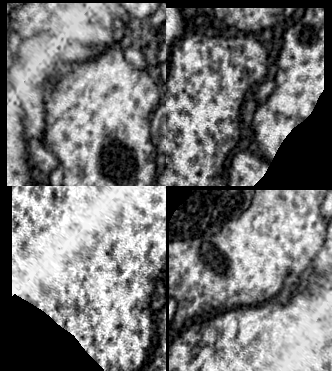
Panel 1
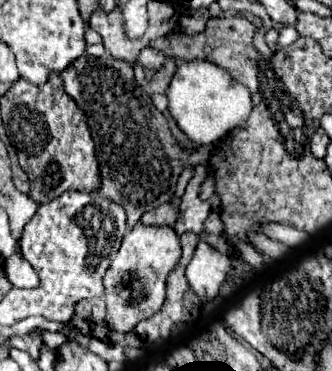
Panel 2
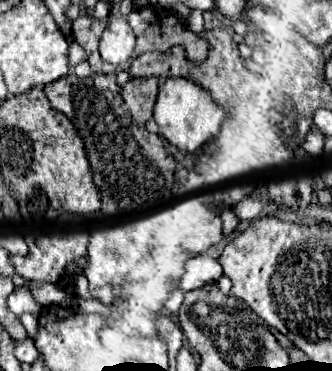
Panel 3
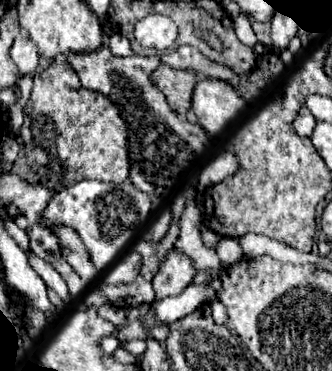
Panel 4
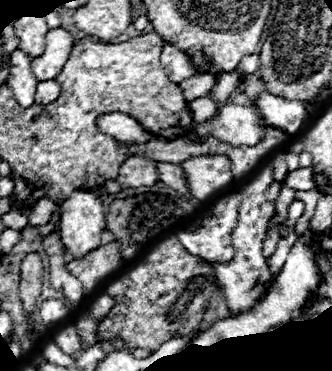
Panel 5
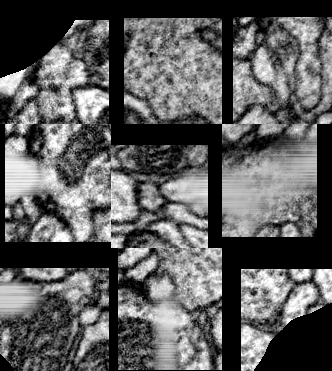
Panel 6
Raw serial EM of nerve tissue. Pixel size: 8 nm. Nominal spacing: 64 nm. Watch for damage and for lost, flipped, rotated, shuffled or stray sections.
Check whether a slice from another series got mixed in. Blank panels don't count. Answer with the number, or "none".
1

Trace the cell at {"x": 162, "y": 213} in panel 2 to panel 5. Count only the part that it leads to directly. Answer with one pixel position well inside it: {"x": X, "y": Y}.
{"x": 170, "y": 173}

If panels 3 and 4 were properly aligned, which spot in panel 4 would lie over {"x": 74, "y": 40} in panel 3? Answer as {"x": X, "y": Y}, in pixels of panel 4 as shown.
{"x": 111, "y": 22}

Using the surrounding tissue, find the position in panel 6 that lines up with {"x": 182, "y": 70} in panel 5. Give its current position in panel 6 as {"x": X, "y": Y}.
{"x": 159, "y": 277}

